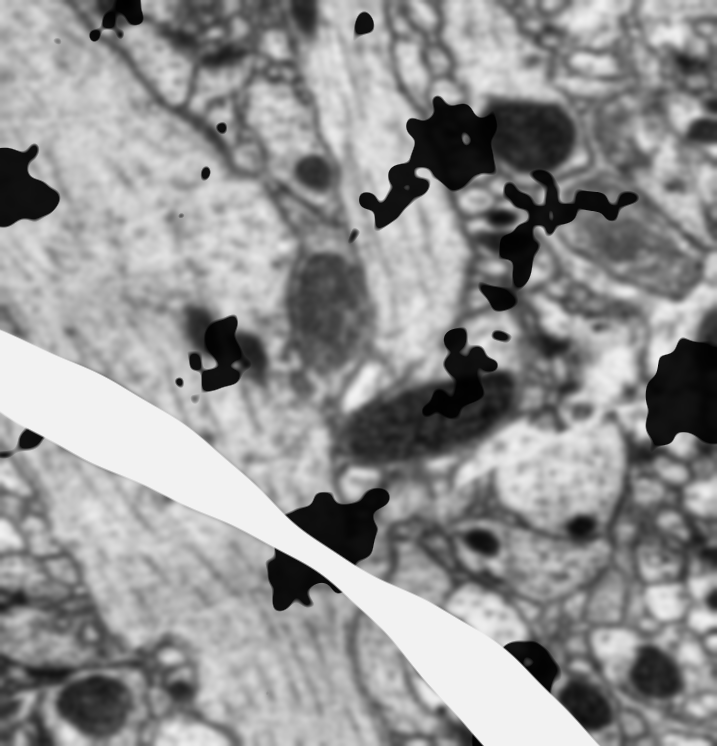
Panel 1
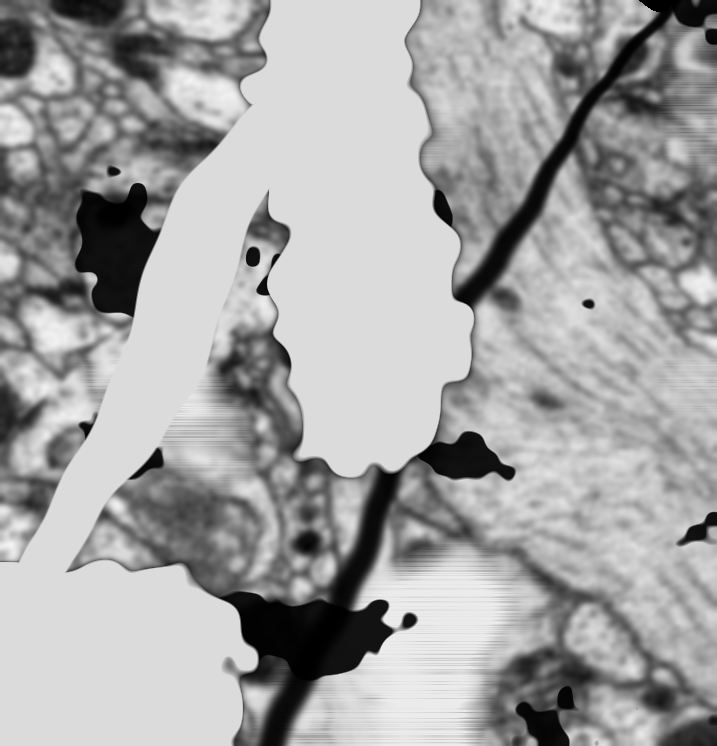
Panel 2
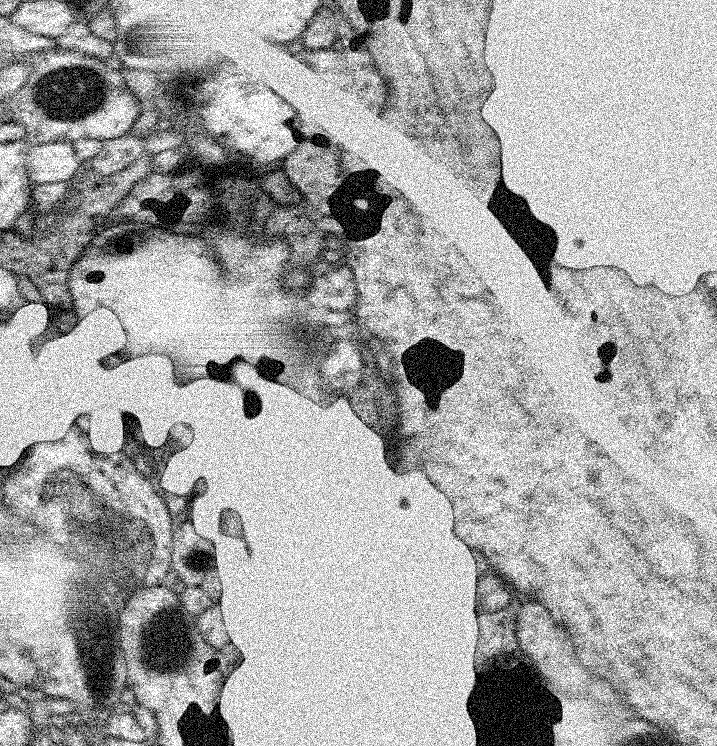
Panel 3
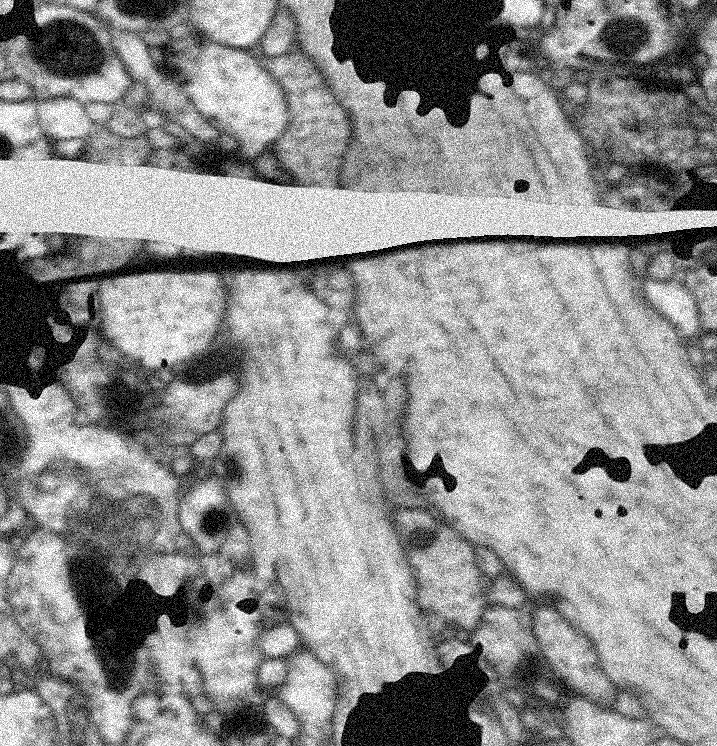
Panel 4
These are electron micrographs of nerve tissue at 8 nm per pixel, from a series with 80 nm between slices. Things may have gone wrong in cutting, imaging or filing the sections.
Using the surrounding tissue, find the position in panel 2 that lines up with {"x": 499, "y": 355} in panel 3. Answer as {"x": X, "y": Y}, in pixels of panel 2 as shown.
{"x": 528, "y": 367}

